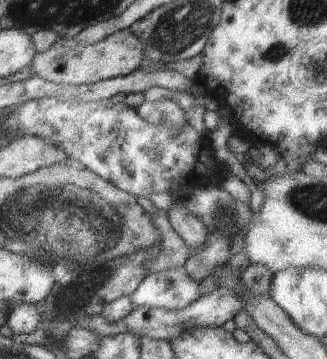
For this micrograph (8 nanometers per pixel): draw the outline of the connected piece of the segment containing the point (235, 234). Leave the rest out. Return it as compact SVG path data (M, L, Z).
M226 185L222 187L210 186L198 189L186 201L190 211L198 215L210 229L210 241L202 249L193 249L193 254L187 263L188 273L194 275L194 279L204 281L218 265L226 265L232 255L246 251L246 233L252 227L254 212L250 203L242 203L242 199L231 193Z

